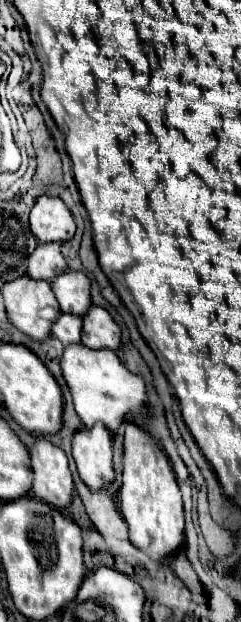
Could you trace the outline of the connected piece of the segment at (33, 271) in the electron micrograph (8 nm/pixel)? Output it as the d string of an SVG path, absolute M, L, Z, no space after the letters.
M38 244L28 258L28 276L34 280L52 282L58 274L66 270L68 266L60 252L60 244Z

